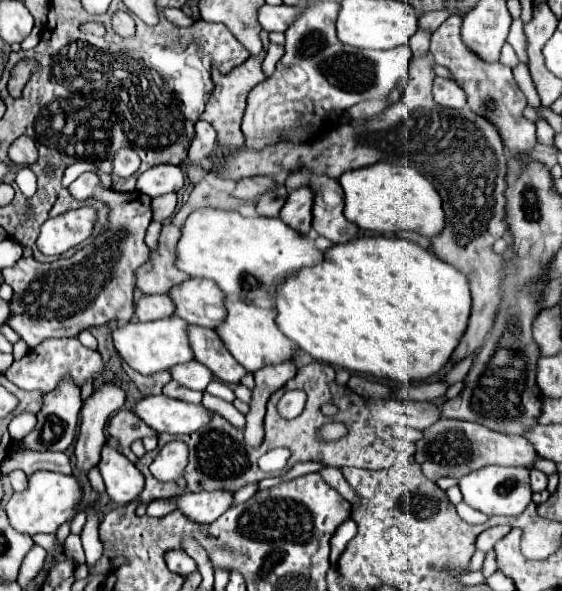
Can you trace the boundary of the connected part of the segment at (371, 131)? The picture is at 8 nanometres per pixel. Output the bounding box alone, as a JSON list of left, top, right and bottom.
[216,51,506,365]

